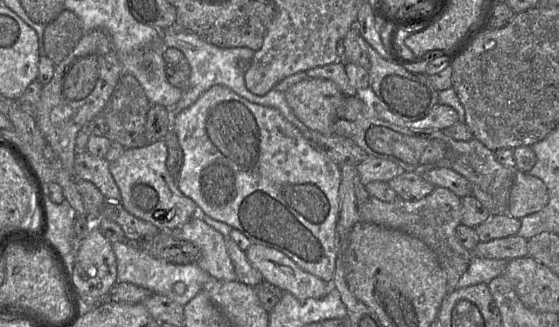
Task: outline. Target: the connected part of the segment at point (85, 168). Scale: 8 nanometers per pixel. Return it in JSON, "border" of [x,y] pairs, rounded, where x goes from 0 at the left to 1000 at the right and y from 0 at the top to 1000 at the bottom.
{"border":[[[156,462],[138,465],[132,483],[132,523],[145,547],[166,560],[188,612],[215,618],[216,593],[197,529],[195,502],[186,483],[170,480]]]}

